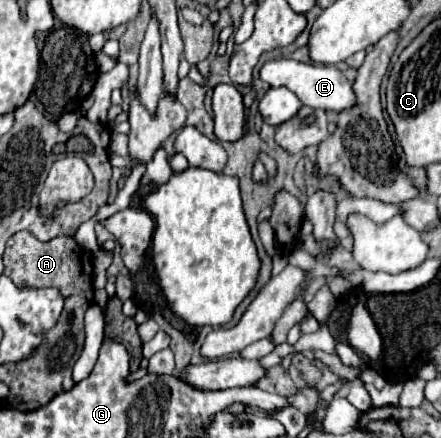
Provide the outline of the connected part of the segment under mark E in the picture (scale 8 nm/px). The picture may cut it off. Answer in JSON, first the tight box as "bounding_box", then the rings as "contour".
{"bounding_box":[259,58,355,112],"contour":[[[279,58],[279,60],[265,62],[259,70],[259,76],[261,76],[263,82],[267,82],[273,88],[277,88],[277,86],[289,88],[305,106],[311,106],[311,108],[341,112],[343,108],[353,106],[353,100],[355,100],[351,84],[343,76],[343,72],[337,70],[335,66],[303,64],[303,62],[297,62],[297,60],[291,60],[291,58]]]}

